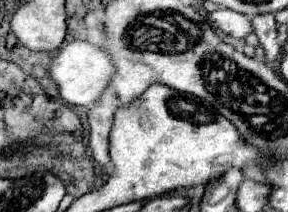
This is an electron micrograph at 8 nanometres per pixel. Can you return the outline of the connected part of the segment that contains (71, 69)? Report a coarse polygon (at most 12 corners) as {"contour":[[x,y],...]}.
{"contour":[[99,46],[59,48],[47,74],[69,106],[89,106],[115,68]]}

